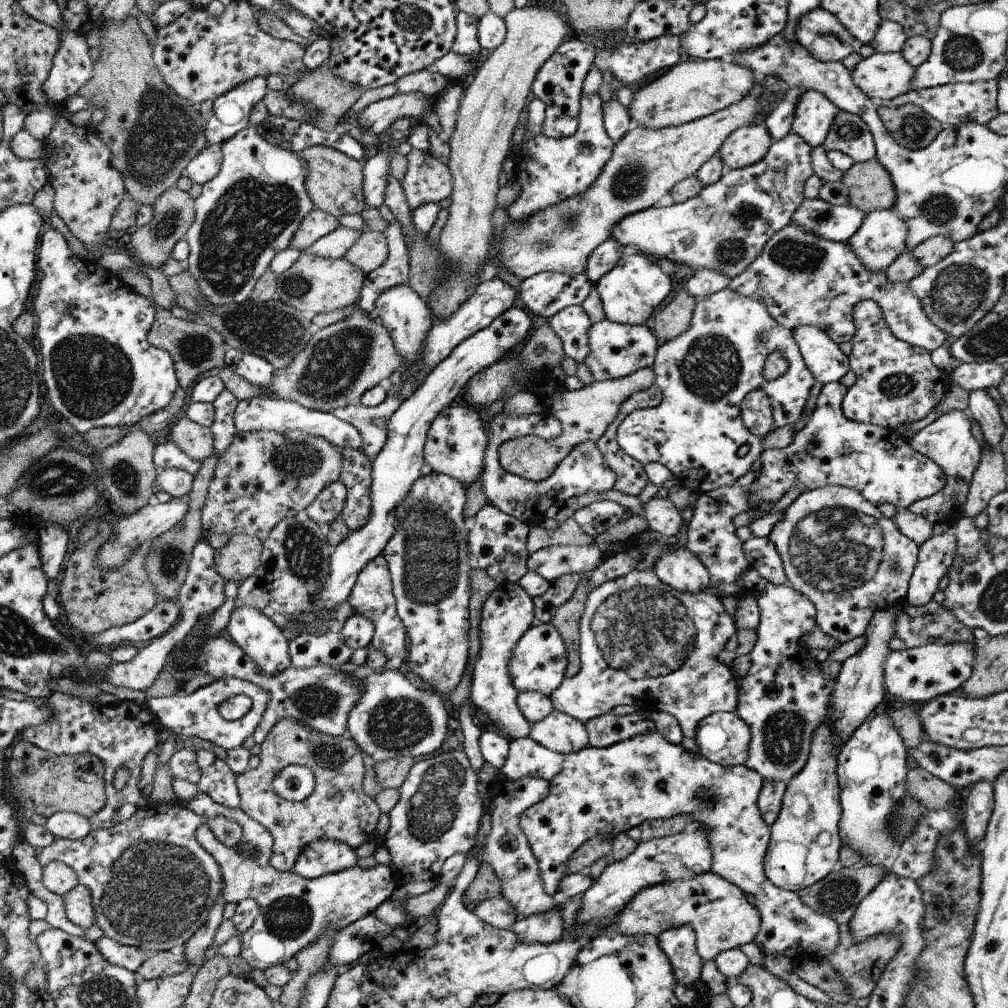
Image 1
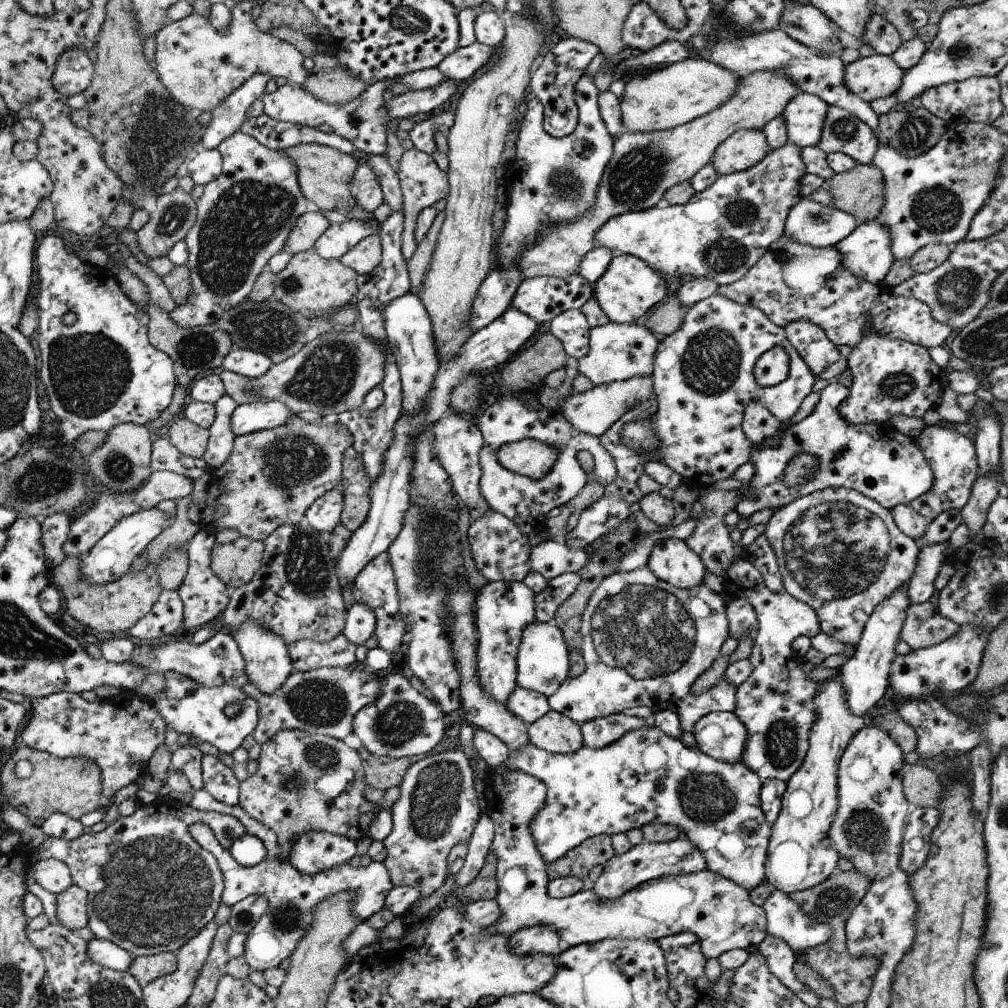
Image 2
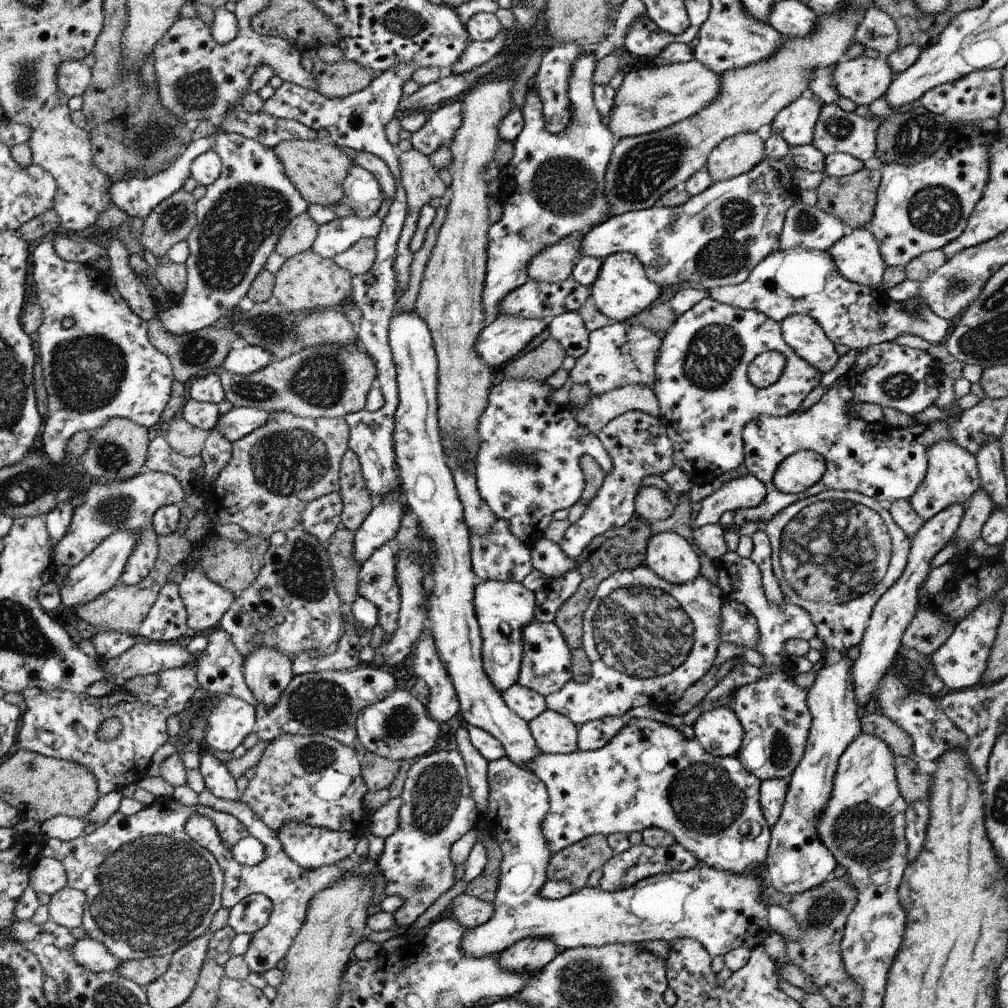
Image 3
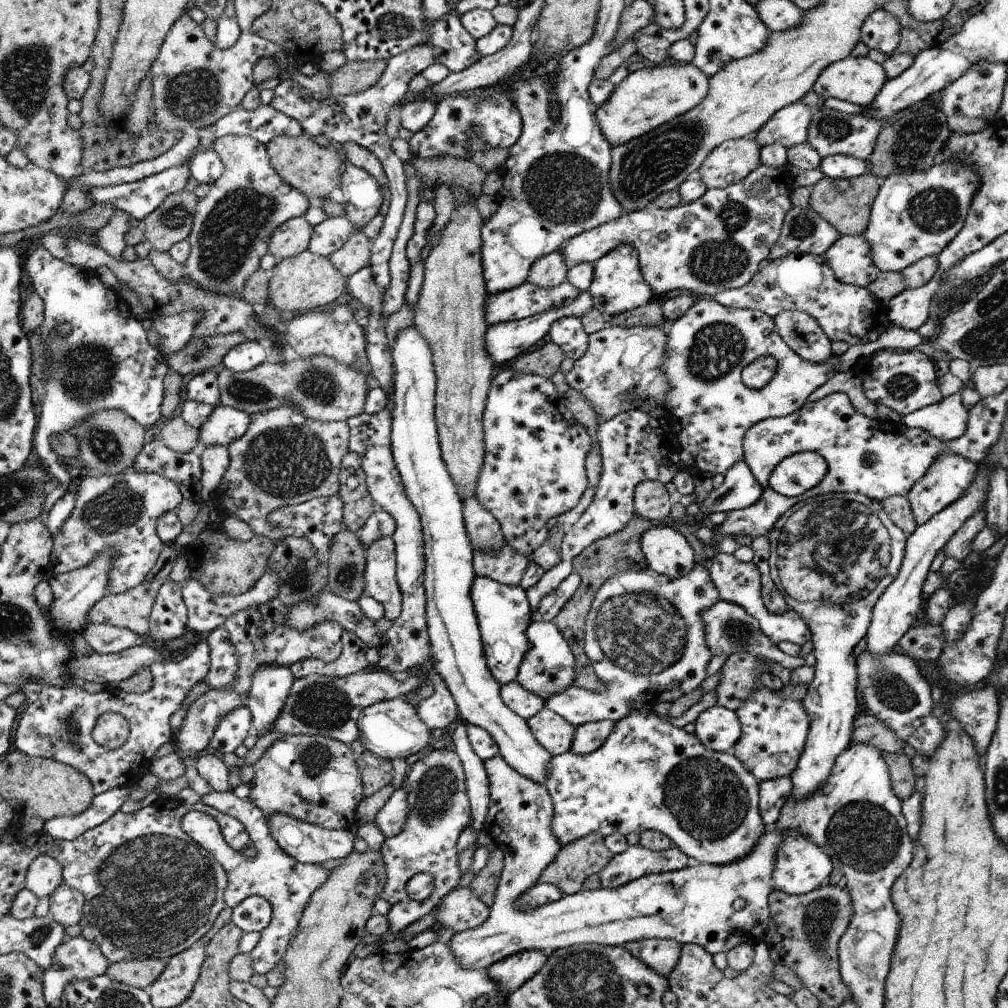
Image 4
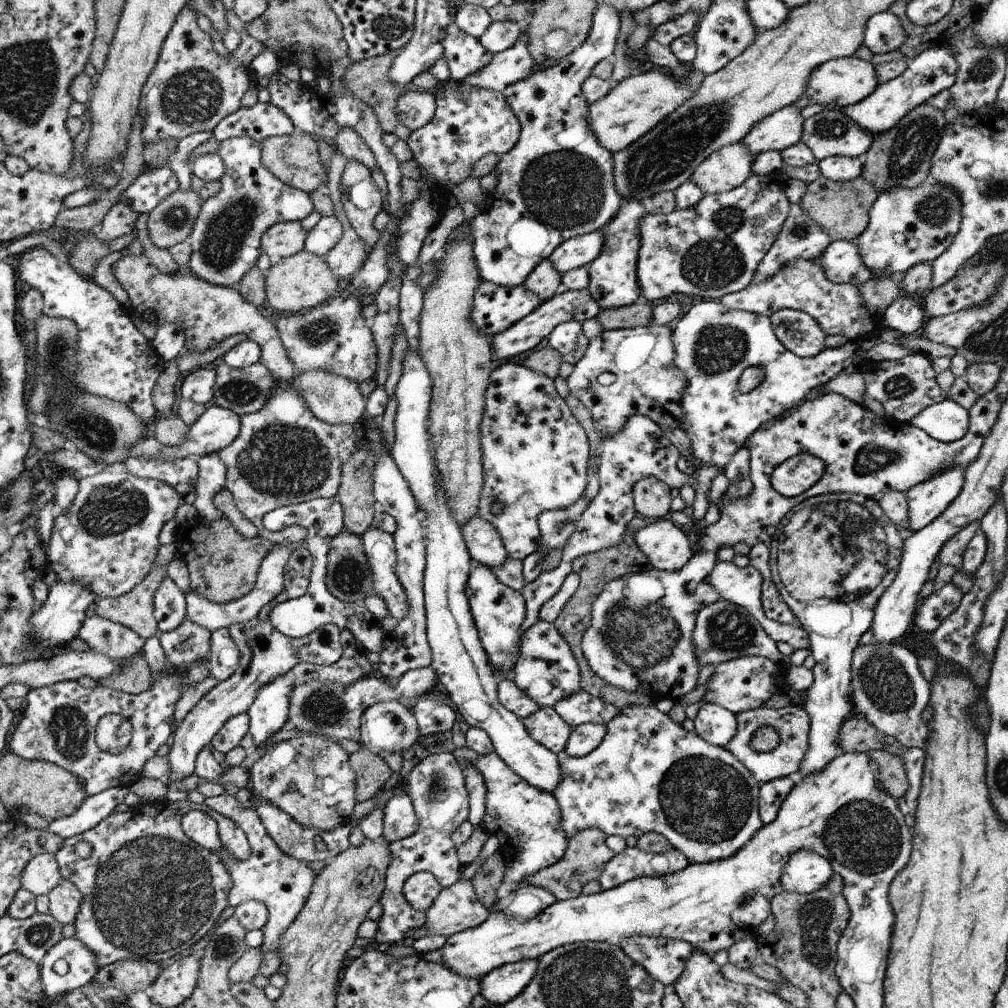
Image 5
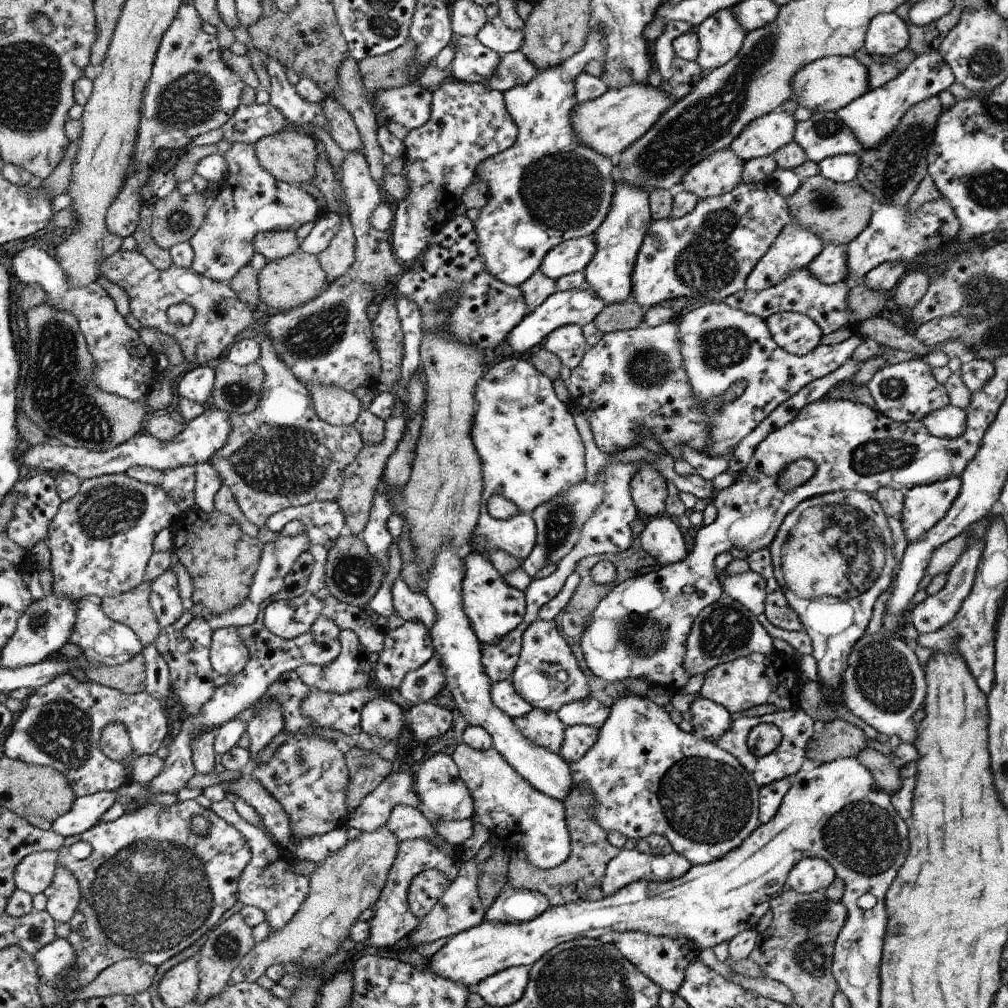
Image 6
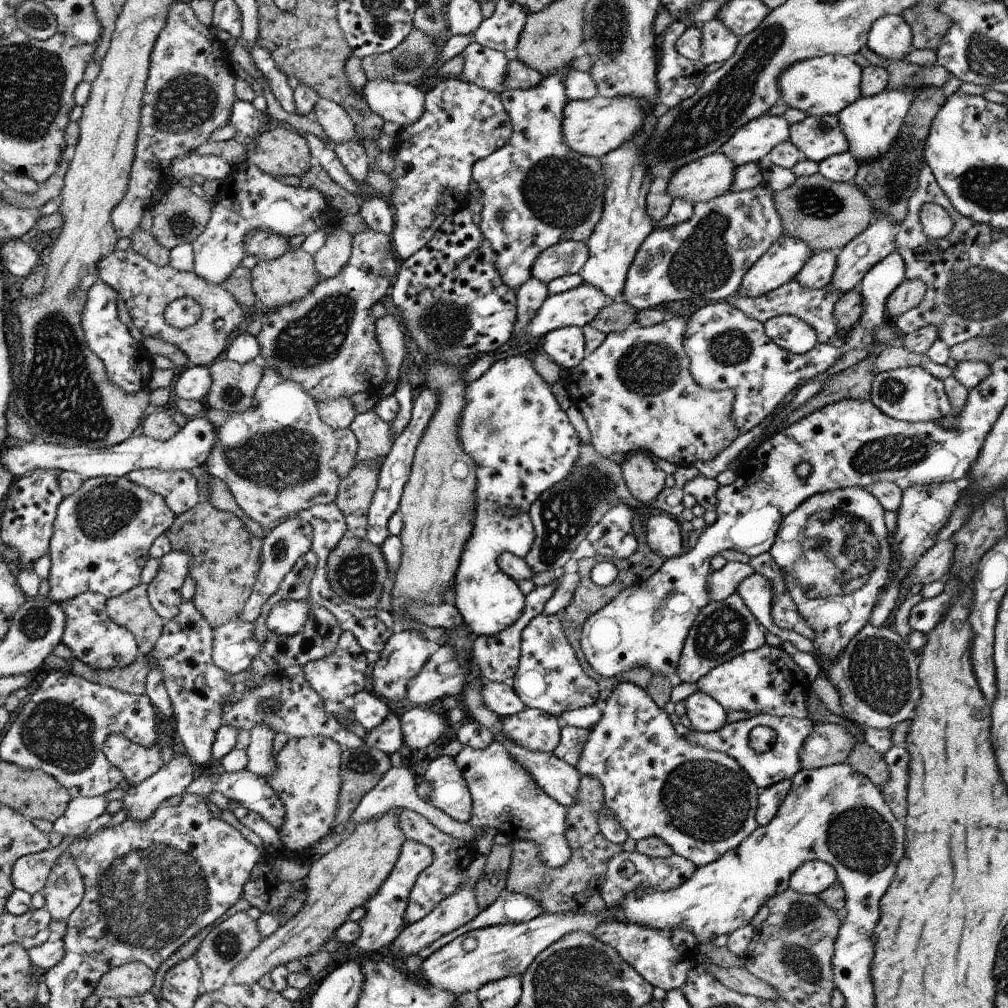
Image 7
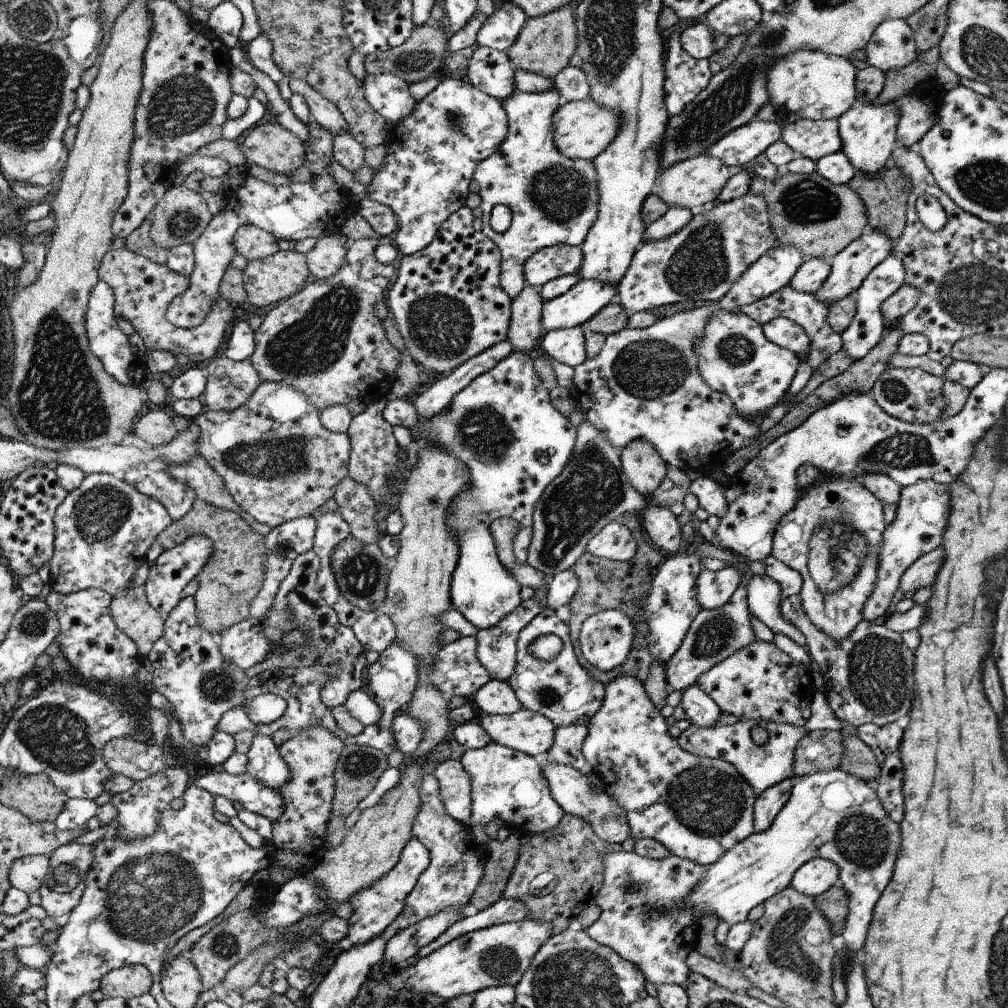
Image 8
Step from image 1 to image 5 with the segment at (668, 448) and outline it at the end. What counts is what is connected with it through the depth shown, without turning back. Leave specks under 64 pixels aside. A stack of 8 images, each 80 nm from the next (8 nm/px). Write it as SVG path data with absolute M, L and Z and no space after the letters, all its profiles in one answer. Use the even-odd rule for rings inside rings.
M710 299L707 301L701 300L700 302L694 302L690 310L680 318L679 321L674 322L672 325L672 342L674 343L674 350L676 351L675 365L684 373L685 379L687 380L685 391L681 398L681 405L685 412L684 432L685 439L689 440L692 449L692 456L696 457L699 461L710 463L711 465L717 466L719 472L723 472L723 468L728 464L728 461L732 458L732 455L747 442L747 438L758 428L774 418L782 411L792 408L792 405L796 405L797 408L800 406L799 402L804 398L804 395L815 386L824 385L829 380L832 380L836 375L839 375L846 363L846 359L854 355L854 352L860 348L860 342L848 341L843 346L836 346L835 348L826 347L821 350L816 356L813 357L799 357L792 352L787 351L784 345L778 340L778 337L774 334L773 326L769 317L743 311L742 309L728 309L722 301L717 299ZM750 367L760 367L763 370L763 379L760 384L753 388L749 393L742 393L738 388L738 379L744 369Z

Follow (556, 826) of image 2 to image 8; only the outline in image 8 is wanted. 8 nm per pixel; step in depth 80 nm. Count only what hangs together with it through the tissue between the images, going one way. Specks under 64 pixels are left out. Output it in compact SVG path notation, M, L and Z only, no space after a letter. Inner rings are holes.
M634 675L620 676L605 686L602 707L587 728L588 735L582 748L587 770L604 782L606 794L624 808L630 836L635 840L659 841L671 855L708 867L755 832L753 812L757 791L744 780L734 764L722 758L686 752L671 736L664 716Z

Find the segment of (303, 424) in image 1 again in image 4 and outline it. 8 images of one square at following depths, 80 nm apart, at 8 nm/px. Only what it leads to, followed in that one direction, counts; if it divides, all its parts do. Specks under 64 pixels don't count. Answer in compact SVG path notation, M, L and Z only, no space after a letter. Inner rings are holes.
M216 404L210 419L197 428L199 450L210 445L227 447L246 432L250 419L251 415L247 412Z

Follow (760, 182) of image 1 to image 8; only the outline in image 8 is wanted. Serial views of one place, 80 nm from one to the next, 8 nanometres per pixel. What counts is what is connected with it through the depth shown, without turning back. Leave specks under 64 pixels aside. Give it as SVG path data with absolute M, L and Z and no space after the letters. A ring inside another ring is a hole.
M748 192L734 200L707 203L695 211L689 224L676 234L662 240L648 240L640 244L624 278L616 287L621 300L620 305L632 314L684 301L716 302L728 294L732 284L735 284L760 256L776 245L776 240L763 194ZM560 244L536 252L524 264L524 278L527 285L544 287L548 282L565 275L579 275L582 267L582 248Z

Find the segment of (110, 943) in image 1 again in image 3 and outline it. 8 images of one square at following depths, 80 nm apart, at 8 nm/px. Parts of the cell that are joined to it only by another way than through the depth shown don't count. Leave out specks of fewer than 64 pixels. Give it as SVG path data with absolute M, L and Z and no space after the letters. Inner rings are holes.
M88 936L76 940L71 955L79 965L93 973L116 971L120 964L101 942Z

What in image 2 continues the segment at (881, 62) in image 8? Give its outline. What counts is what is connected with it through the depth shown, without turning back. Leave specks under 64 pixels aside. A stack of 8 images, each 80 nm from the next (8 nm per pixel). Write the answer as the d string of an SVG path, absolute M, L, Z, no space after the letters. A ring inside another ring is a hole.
M872 13L865 26L864 42L872 46L877 54L891 56L903 40L897 28L889 20Z

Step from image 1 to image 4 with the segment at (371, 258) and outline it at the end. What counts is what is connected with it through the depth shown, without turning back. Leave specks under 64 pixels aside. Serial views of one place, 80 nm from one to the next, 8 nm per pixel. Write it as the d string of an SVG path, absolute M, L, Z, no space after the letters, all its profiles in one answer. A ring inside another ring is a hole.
M354 231L348 240L328 258L337 269L348 278L367 267L371 260L373 240L369 239L362 231Z

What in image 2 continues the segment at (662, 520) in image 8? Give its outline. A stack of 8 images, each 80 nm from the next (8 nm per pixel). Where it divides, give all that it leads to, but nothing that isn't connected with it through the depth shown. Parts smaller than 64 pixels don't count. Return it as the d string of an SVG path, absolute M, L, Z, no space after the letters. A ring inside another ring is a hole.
M658 539L647 562L656 578L681 589L703 583L706 567L702 559L682 539Z

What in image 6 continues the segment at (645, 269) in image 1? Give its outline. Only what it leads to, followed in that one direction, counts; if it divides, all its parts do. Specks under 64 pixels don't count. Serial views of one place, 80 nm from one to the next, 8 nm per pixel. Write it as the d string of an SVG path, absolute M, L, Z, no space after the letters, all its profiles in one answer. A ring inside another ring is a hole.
M615 179L616 192L612 198L612 206L603 224L595 231L596 254L588 266L584 268L586 286L600 296L600 300L608 305L622 304L632 296L632 270L634 270L638 252L648 232L651 213L649 210L649 192L642 188L634 188L630 184Z

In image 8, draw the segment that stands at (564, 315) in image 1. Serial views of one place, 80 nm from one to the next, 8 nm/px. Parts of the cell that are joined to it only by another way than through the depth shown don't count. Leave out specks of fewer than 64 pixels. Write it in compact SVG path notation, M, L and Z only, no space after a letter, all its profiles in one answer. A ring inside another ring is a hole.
M581 327L552 330L544 336L541 347L546 355L575 368L587 360L585 331Z

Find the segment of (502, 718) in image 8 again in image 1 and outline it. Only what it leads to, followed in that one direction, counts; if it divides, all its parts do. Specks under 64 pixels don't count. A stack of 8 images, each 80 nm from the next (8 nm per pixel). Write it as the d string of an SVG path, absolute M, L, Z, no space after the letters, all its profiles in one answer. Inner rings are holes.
M559 711L532 725L528 737L550 751L564 755L587 748L589 738L584 723Z

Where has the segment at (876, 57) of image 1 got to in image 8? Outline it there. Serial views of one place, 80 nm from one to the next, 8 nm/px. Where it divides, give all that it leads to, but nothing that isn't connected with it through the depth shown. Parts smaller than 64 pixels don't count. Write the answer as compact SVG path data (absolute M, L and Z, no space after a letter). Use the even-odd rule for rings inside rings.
M817 50L792 51L774 62L772 70L768 72L766 88L776 110L786 108L802 119L838 120L857 102L857 71L852 61L843 56Z

